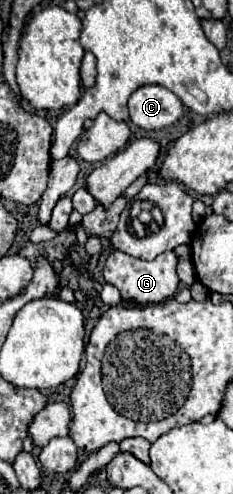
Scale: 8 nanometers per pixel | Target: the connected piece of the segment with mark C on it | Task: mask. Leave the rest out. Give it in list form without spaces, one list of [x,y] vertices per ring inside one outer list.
[[[149,84],[129,98],[131,122],[143,130],[159,130],[175,124],[183,116],[183,102],[165,86]]]

